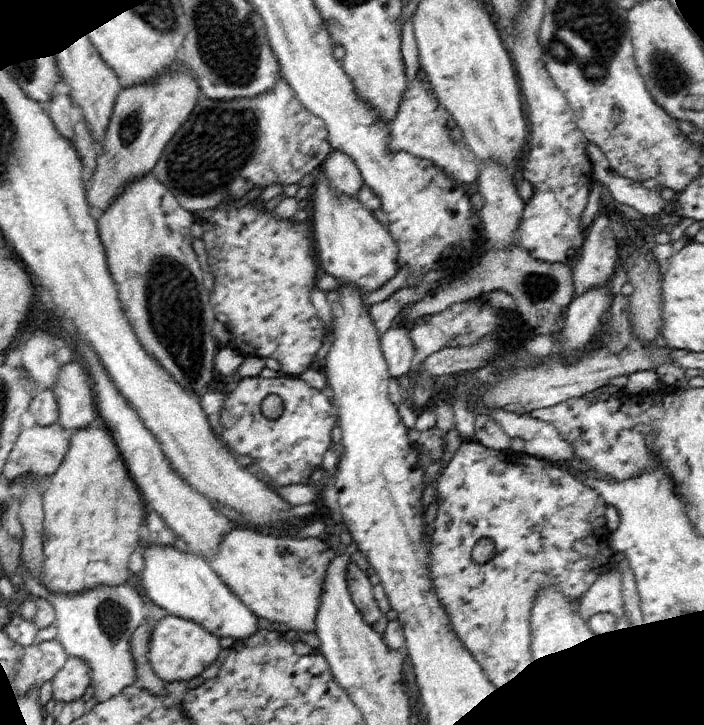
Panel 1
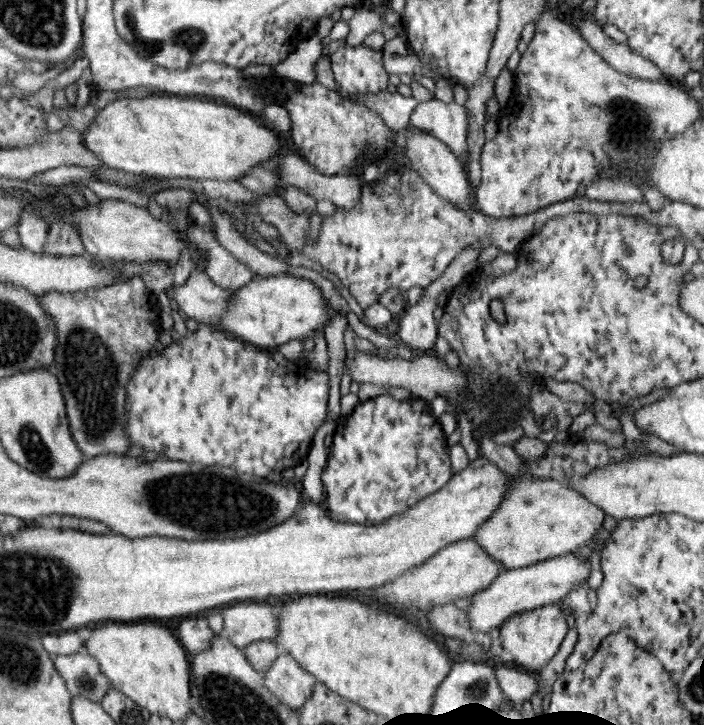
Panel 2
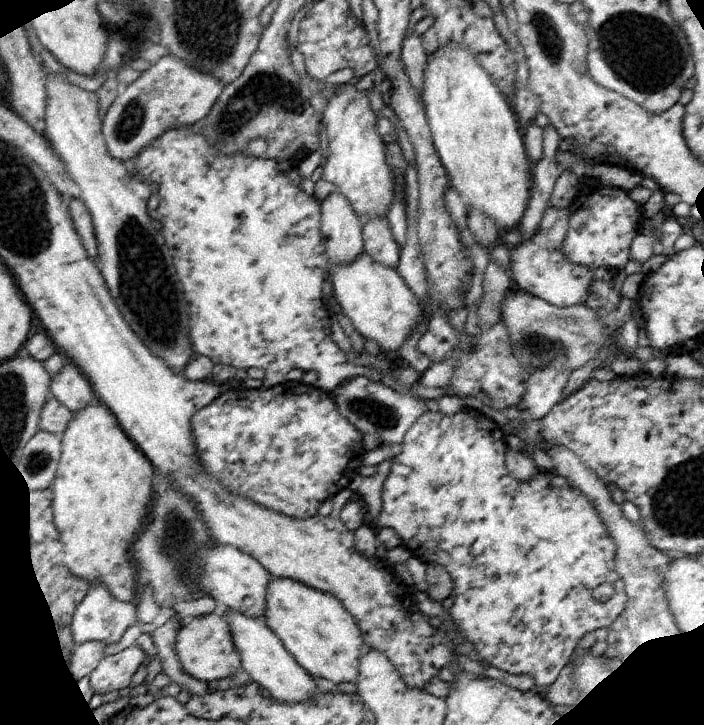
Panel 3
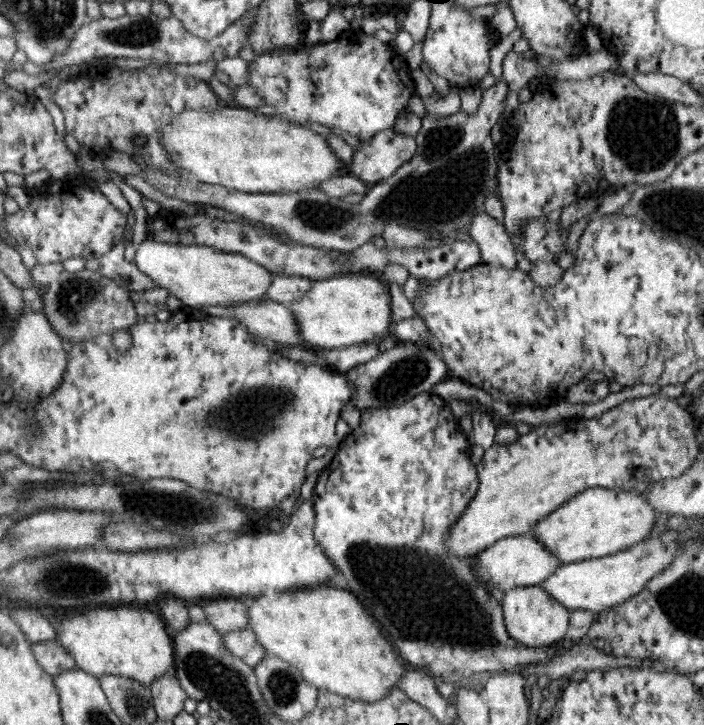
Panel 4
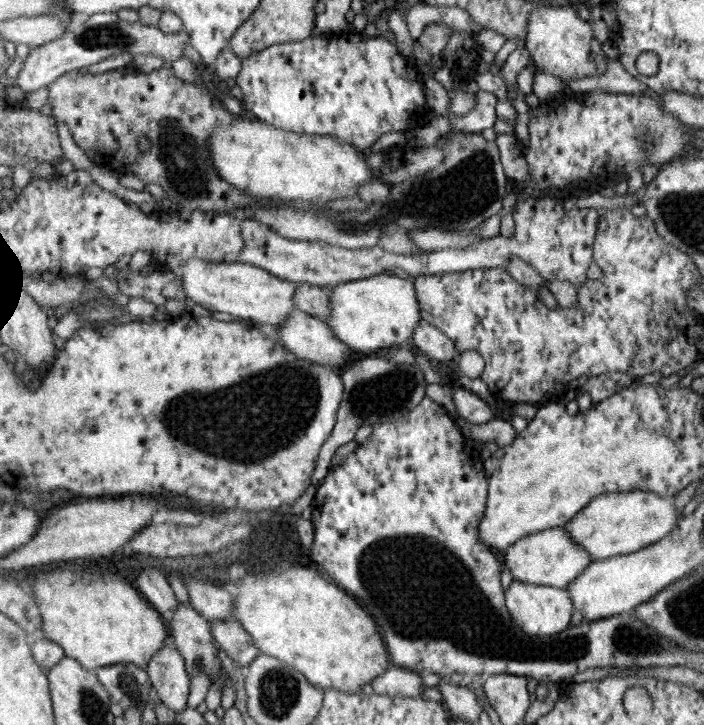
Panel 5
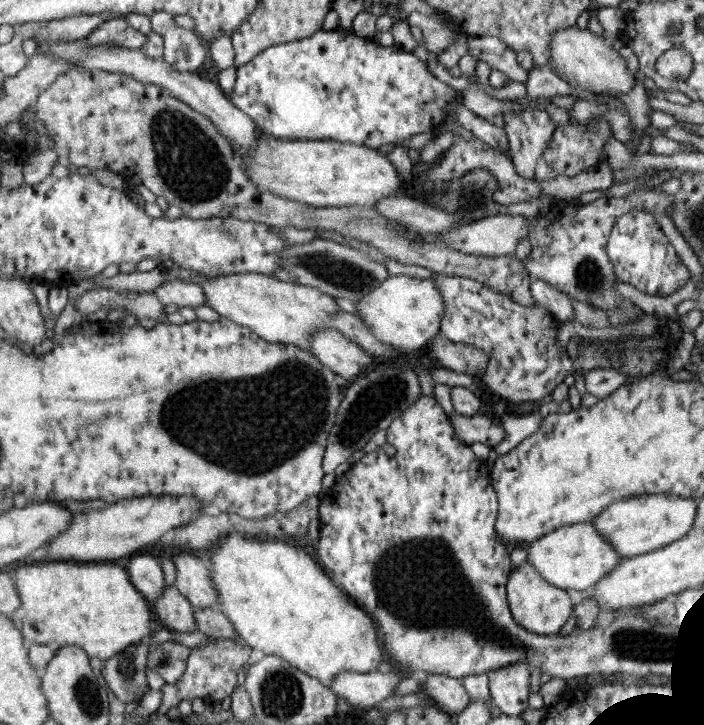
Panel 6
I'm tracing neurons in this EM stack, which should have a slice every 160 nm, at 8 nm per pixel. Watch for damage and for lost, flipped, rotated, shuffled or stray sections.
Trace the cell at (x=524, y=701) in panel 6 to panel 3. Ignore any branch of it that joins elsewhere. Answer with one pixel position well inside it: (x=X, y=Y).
(x=113, y=673)

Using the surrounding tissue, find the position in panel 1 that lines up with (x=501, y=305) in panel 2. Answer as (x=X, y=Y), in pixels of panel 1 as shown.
(x=468, y=472)

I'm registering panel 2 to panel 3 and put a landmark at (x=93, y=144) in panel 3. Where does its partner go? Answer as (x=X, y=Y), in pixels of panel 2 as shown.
(x=35, y=482)

